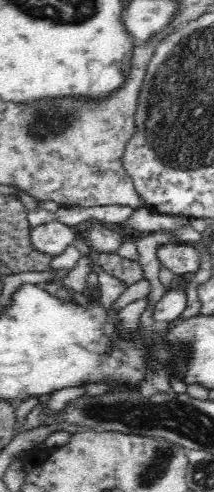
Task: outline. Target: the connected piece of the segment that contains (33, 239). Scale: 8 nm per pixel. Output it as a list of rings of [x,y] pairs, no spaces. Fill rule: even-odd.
[[[52,221],[35,226],[28,233],[30,245],[35,251],[59,257],[65,249],[73,246],[75,242],[75,230],[67,224]]]

